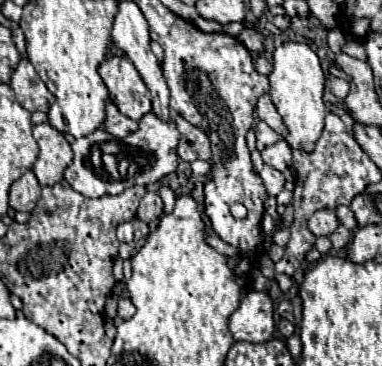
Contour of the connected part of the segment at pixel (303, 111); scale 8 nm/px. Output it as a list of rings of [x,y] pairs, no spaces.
[[[297,42],[281,44],[273,52],[273,70],[269,74],[269,82],[271,82],[269,96],[287,128],[287,134],[283,136],[283,140],[293,150],[313,152],[317,140],[321,138],[325,116],[327,116],[327,110],[323,104],[325,76],[323,76],[317,54],[307,44],[297,44]]]

